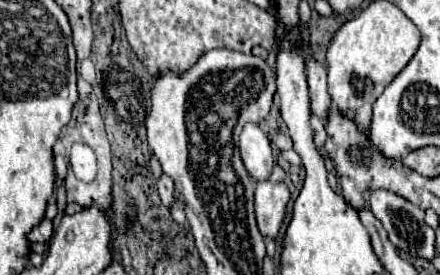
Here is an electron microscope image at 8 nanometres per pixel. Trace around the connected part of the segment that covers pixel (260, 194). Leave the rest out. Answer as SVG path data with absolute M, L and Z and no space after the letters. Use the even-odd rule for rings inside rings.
M267 180L257 182L255 214L257 214L257 224L263 236L277 238L285 218L287 202L289 202L289 188L285 184L271 184Z

